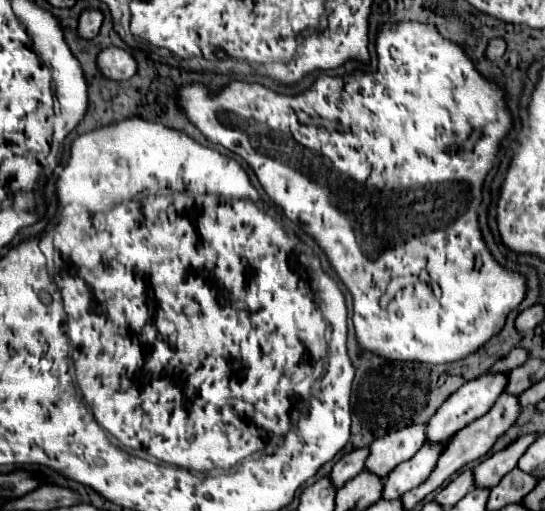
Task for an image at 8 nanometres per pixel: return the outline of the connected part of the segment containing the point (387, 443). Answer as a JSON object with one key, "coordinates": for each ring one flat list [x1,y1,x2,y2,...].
{"coordinates":[[412,424,412,426,406,426,404,430,396,430,378,438,370,446,370,454,366,458,364,470,384,480,398,464,410,460,422,448,424,430,426,426]]}

